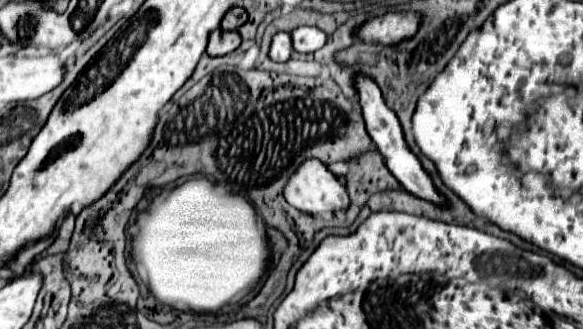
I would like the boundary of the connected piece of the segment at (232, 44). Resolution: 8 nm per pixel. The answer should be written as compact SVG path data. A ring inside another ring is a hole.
M213 30L209 34L209 44L207 44L207 54L209 56L225 56L233 52L241 44L239 32L227 32L227 30Z

